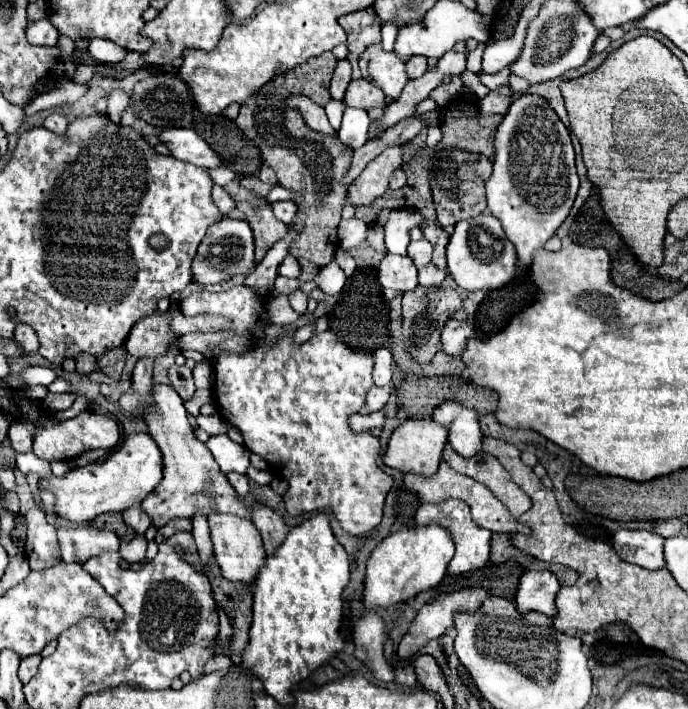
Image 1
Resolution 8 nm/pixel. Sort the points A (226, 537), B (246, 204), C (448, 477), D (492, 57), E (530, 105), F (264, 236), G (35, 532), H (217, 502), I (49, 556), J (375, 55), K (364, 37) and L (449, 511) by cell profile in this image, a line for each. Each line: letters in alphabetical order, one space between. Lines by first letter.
A
B F
C
D
E
G I
H
J
K
L

